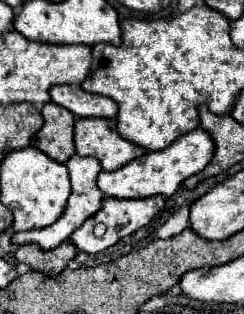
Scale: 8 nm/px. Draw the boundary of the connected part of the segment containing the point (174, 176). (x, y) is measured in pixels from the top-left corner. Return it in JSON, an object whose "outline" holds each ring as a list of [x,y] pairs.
{"outline":[[[197,128],[197,130],[177,138],[165,150],[145,152],[143,156],[135,158],[135,162],[129,162],[127,166],[123,166],[123,170],[99,172],[97,186],[105,196],[121,198],[121,200],[149,198],[149,196],[157,196],[157,194],[159,196],[171,196],[183,184],[185,178],[197,174],[199,170],[203,170],[203,166],[209,164],[213,150],[215,150],[215,146],[213,146],[211,136],[205,130]]]}

